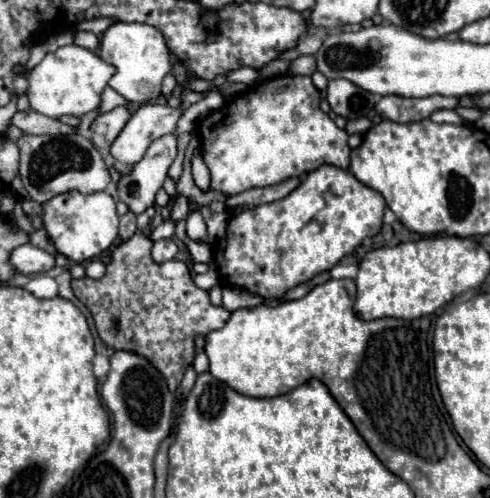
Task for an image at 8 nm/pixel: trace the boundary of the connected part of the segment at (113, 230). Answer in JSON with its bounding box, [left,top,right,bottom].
[41,192,119,262]

